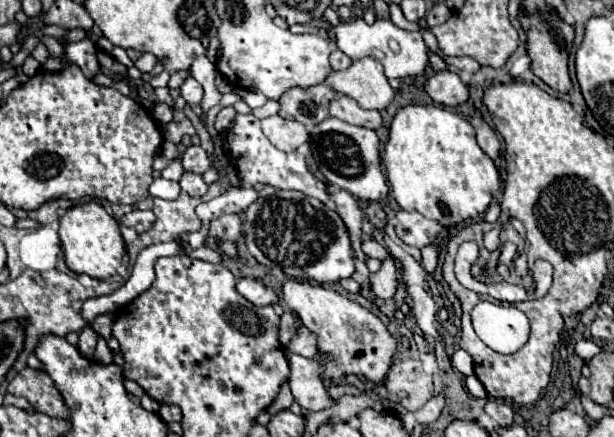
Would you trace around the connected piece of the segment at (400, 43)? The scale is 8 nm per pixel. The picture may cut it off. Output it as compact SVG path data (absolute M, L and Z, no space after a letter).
M322 19L322 21L312 21L310 25L322 27L324 31L332 31L336 35L336 47L340 51L344 51L352 61L358 61L358 59L364 59L364 57L380 61L384 65L384 73L386 73L388 79L422 75L426 65L428 65L428 47L424 45L422 33L400 29L392 21L376 19L374 25L368 25L364 19L350 19L350 21L340 21L336 27L330 27Z

